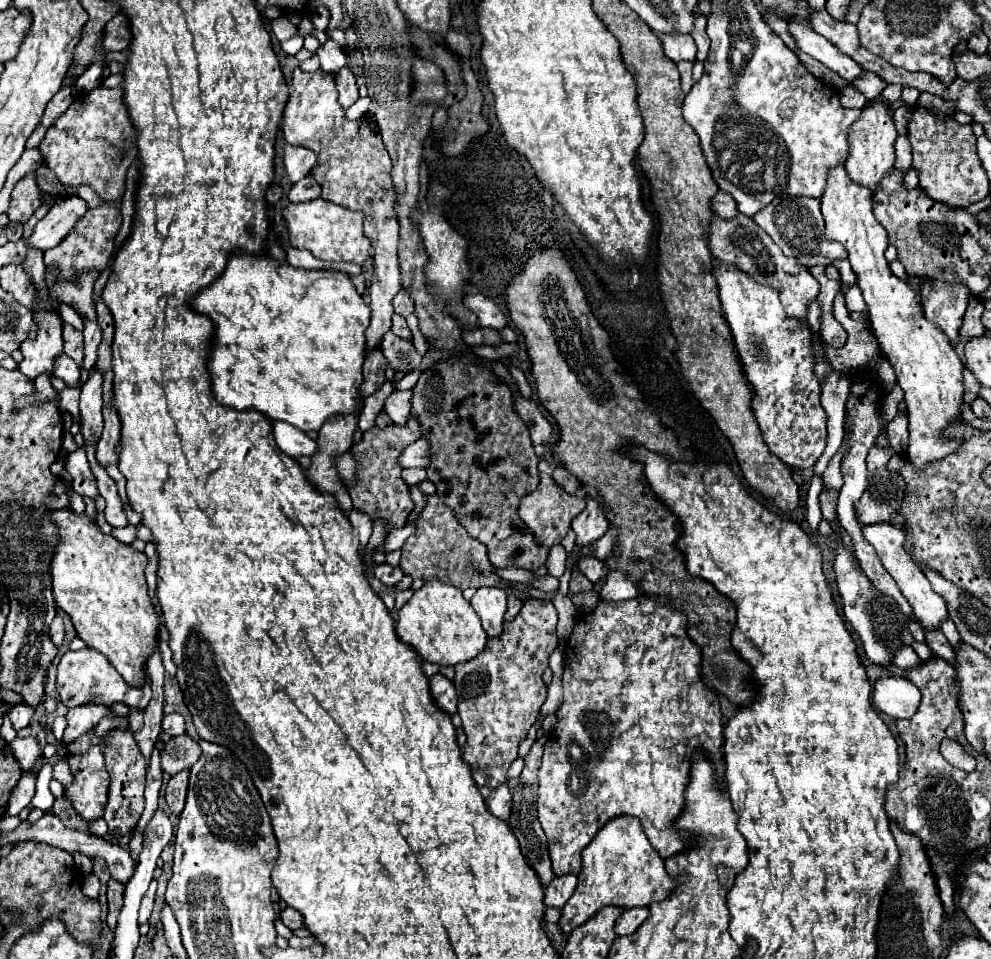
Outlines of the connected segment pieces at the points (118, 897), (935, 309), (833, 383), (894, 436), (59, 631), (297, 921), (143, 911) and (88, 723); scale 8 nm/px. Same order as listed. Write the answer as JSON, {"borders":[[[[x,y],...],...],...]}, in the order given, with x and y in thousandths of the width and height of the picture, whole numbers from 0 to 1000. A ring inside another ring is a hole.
{"borders":[[[[112,917],[112,919],[110,919],[108,940],[110,940],[108,965],[114,969],[114,967],[116,967],[116,960],[118,960],[118,952],[122,950],[122,942],[124,942],[124,921],[118,921],[116,917]]],[[[941,293],[931,297],[931,324],[937,337],[946,339],[964,362],[970,358],[968,343],[978,314],[978,301],[974,297],[962,297],[954,293]]],[[[841,387],[835,395],[835,399],[830,401],[830,412],[828,412],[828,420],[830,426],[835,429],[835,466],[828,474],[828,479],[822,483],[820,491],[824,497],[830,499],[830,493],[837,485],[837,481],[841,479],[841,474],[845,472],[845,468],[849,466],[851,460],[851,435],[853,435],[853,418],[857,412],[857,397],[855,391],[851,387]]],[[[907,429],[897,441],[897,462],[903,472],[913,472],[915,466],[915,429]]],[[[58,641],[55,645],[53,645],[53,650],[51,650],[51,658],[49,658],[49,662],[51,662],[51,666],[53,666],[53,670],[58,670],[58,673],[62,673],[62,668],[64,668],[64,643],[62,641]]],[[[290,946],[290,948],[286,948],[284,950],[284,960],[292,967],[292,969],[306,969],[308,967],[308,960],[306,960],[306,954],[300,950],[300,948],[296,948],[296,946]]],[[[154,917],[152,923],[150,923],[150,927],[148,927],[148,931],[146,931],[146,935],[144,935],[144,940],[142,940],[142,948],[140,948],[140,965],[148,962],[150,956],[152,956],[152,952],[154,952],[156,929],[158,929],[158,919]]],[[[86,733],[82,737],[74,737],[68,743],[68,760],[64,766],[66,775],[72,775],[74,771],[78,771],[80,766],[84,766],[86,762],[98,758],[98,754],[106,748],[120,748],[126,750],[122,746],[116,746],[116,741],[112,737],[102,737],[102,733]]]]}

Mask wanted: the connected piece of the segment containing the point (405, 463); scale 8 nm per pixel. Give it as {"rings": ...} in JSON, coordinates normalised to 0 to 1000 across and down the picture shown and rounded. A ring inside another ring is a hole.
{"rings":[[[421,458],[411,464],[401,479],[403,487],[431,487],[433,485],[433,462],[429,458]]]}

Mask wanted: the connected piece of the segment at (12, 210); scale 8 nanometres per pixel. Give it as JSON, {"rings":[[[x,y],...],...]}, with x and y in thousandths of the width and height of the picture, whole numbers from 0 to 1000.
{"rings":[[[29,180],[15,191],[15,197],[11,201],[11,214],[7,220],[9,228],[25,233],[39,214],[41,214],[41,197],[35,191],[35,180]]]}

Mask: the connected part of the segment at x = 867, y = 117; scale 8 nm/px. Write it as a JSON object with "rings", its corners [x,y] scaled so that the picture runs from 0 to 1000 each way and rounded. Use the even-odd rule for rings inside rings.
{"rings":[[[883,107],[883,109],[875,109],[869,118],[869,122],[861,128],[861,132],[857,135],[857,151],[859,151],[859,162],[853,170],[853,176],[857,180],[857,185],[869,193],[875,195],[879,199],[883,199],[889,191],[889,187],[893,182],[897,182],[897,178],[903,172],[903,145],[905,145],[905,137],[901,130],[901,124],[895,118],[895,109],[893,107]]]}

